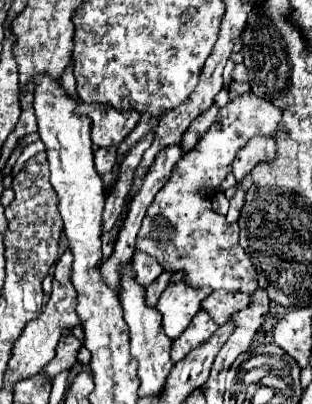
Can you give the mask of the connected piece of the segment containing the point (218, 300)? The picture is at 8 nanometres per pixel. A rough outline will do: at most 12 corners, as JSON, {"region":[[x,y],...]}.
{"region":[[213,291],[203,309],[223,325],[249,305],[249,293]]}

